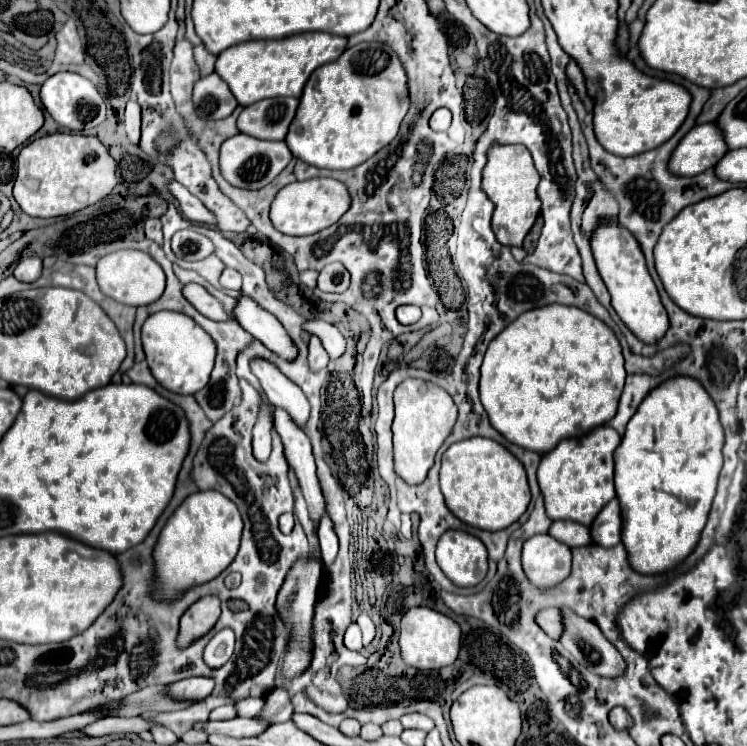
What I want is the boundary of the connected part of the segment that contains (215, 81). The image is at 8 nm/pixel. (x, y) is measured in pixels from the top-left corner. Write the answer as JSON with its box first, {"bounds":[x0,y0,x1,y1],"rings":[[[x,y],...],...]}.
{"bounds":[192,72,238,120],"rings":[[[216,72],[196,80],[194,92],[192,92],[192,104],[196,108],[196,114],[204,120],[226,118],[238,106],[236,98],[228,90],[226,82],[222,78],[218,78]]]}

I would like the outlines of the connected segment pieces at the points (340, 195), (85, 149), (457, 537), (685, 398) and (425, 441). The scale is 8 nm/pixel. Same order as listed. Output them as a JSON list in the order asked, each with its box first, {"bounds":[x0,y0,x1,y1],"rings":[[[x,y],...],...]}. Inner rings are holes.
[{"bounds":[270,178,350,236],"rings":[[[312,178],[312,180],[304,180],[304,182],[292,182],[288,186],[284,186],[272,206],[270,206],[270,220],[274,224],[274,228],[282,234],[288,236],[310,236],[314,232],[294,232],[294,230],[324,230],[328,226],[332,226],[334,222],[340,220],[340,216],[348,210],[350,206],[350,196],[348,190],[342,182],[334,180],[334,178]]]},{"bounds":[14,132,116,218],"rings":[[[56,132],[36,138],[20,150],[14,200],[34,218],[68,216],[106,198],[116,184],[116,160],[98,138]]]},{"bounds":[436,530,488,588],"rings":[[[450,530],[440,538],[436,562],[460,588],[478,586],[488,572],[486,546],[478,538],[460,530]]]},{"bounds":[614,376,724,574],"rings":[[[678,376],[666,380],[662,388],[654,388],[638,412],[628,422],[622,444],[614,452],[616,496],[622,508],[622,544],[628,552],[628,564],[638,574],[664,574],[674,570],[694,552],[700,534],[706,526],[708,512],[716,494],[718,474],[722,468],[724,430],[718,420],[718,410],[694,378]]]},{"bounds":[392,378,456,484],"rings":[[[408,378],[394,390],[396,418],[392,424],[394,432],[394,472],[408,484],[420,484],[434,464],[434,456],[442,442],[450,436],[456,422],[456,404],[450,394],[430,382]]]}]

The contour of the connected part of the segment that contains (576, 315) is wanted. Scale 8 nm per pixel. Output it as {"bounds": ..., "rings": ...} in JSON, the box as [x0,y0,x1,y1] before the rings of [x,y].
{"bounds":[480,304,626,456],"rings":[[[562,304],[520,314],[490,342],[480,372],[480,400],[490,424],[508,442],[540,456],[560,440],[586,436],[612,420],[626,378],[614,332],[588,312]]]}

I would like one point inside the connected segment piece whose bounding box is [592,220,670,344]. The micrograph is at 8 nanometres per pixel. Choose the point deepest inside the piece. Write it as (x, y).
(620, 261)

